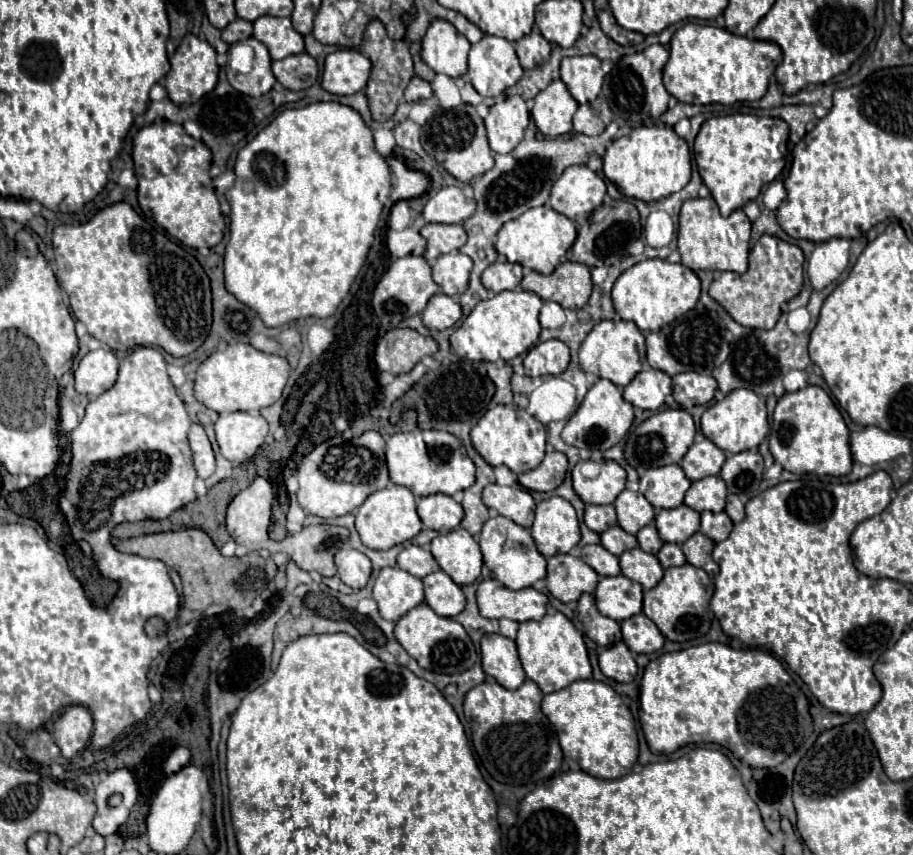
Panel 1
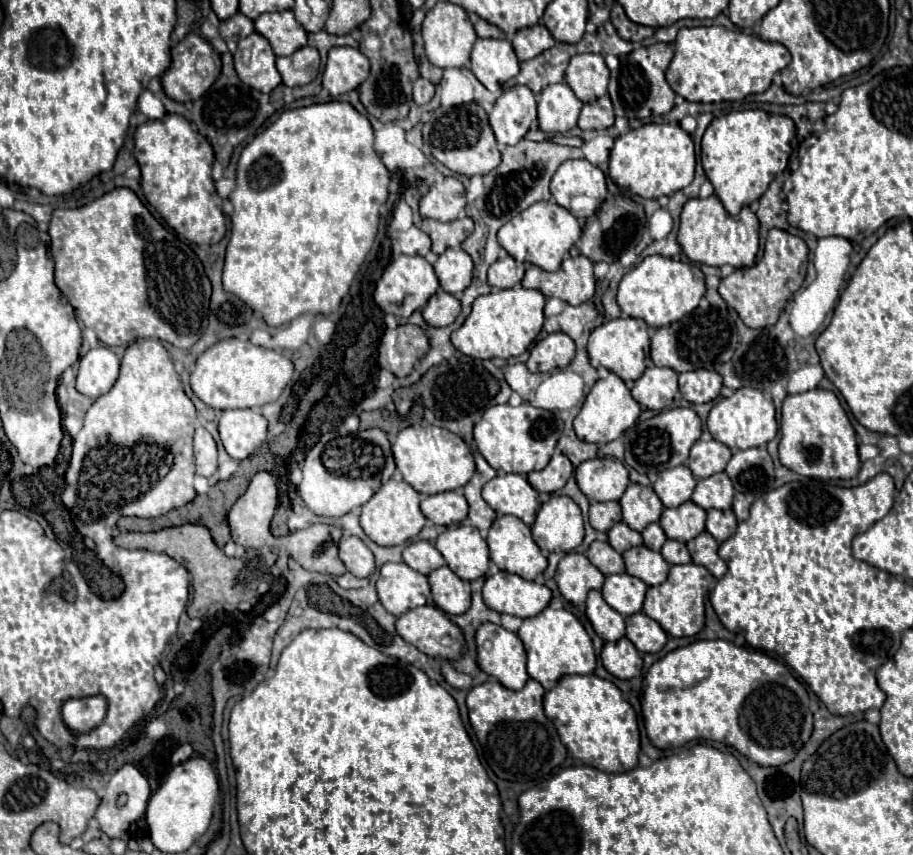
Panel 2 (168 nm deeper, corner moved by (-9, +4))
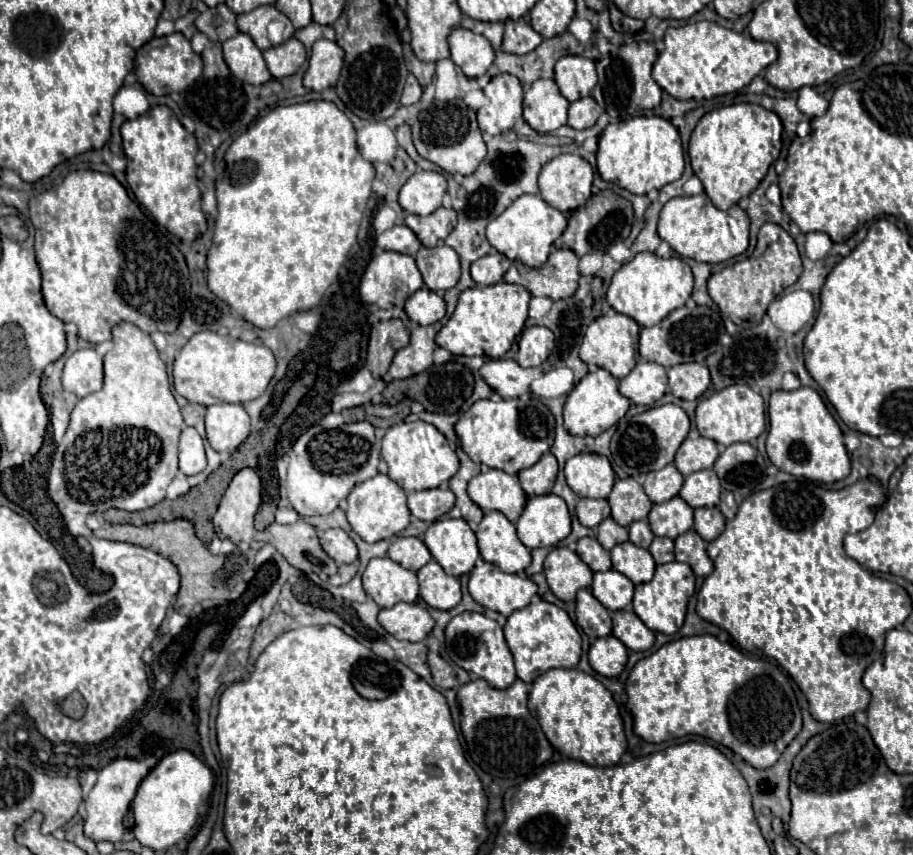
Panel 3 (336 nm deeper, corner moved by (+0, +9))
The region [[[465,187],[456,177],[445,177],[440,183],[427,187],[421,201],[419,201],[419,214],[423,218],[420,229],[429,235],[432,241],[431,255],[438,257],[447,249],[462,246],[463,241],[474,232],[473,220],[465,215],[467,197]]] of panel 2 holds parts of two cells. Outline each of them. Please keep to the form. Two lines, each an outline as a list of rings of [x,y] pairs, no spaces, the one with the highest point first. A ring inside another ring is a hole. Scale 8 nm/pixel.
[[[445,177],[440,183],[432,184],[419,201],[420,217],[445,223],[461,218],[468,205],[465,190],[463,183],[456,177]]]
[[[466,215],[448,223],[423,218],[420,226],[420,229],[427,233],[432,241],[431,255],[435,257],[438,257],[447,249],[462,246],[463,241],[474,232],[474,228],[473,220]]]

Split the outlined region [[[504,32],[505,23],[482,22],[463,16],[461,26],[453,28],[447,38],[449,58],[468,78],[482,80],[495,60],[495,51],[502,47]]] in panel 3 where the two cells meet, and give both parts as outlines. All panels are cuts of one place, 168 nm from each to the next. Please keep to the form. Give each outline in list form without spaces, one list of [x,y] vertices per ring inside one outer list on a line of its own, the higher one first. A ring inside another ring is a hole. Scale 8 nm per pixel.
[[[465,17],[461,19],[461,27],[472,30],[475,34],[480,34],[489,40],[489,44],[497,51],[503,44],[503,35],[505,32],[505,23],[502,22],[482,22]]]
[[[461,26],[453,28],[447,39],[449,58],[454,65],[462,68],[468,78],[486,78],[487,70],[495,60],[495,50],[489,40]]]

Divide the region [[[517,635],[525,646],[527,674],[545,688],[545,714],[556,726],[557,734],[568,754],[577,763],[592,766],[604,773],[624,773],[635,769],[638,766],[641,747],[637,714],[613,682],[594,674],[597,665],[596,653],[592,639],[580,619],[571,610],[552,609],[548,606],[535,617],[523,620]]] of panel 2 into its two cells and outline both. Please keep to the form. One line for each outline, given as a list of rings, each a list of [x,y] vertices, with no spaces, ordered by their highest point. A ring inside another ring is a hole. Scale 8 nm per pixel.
[[[545,607],[535,617],[523,620],[517,632],[527,654],[527,674],[541,683],[546,691],[554,689],[561,677],[571,674],[594,674],[597,665],[596,653],[590,635],[580,619],[566,608]]]
[[[595,674],[565,675],[554,689],[546,691],[543,707],[547,717],[556,726],[566,751],[577,763],[592,766],[604,773],[624,773],[638,766],[641,747],[638,717],[622,691],[613,682]]]

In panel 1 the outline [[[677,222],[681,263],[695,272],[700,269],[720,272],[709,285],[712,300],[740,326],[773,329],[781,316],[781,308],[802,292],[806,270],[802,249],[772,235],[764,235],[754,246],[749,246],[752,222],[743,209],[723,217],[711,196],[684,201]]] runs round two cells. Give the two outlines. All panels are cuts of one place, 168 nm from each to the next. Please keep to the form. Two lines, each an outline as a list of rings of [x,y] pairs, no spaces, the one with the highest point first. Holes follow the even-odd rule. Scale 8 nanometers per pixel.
[[[713,197],[687,199],[677,222],[677,250],[685,267],[695,272],[710,269],[713,272],[744,274],[748,270],[752,222],[742,208],[723,217]]]
[[[764,235],[758,239],[758,242],[752,246],[749,252],[749,267],[744,274],[723,271],[714,278],[709,285],[708,293],[715,302],[718,302],[728,315],[739,323],[740,326],[770,330],[777,324],[781,316],[781,308],[786,305],[787,301],[796,297],[802,292],[804,285],[804,275],[806,270],[806,262],[804,252],[793,243],[788,243],[778,237],[772,235]]]

